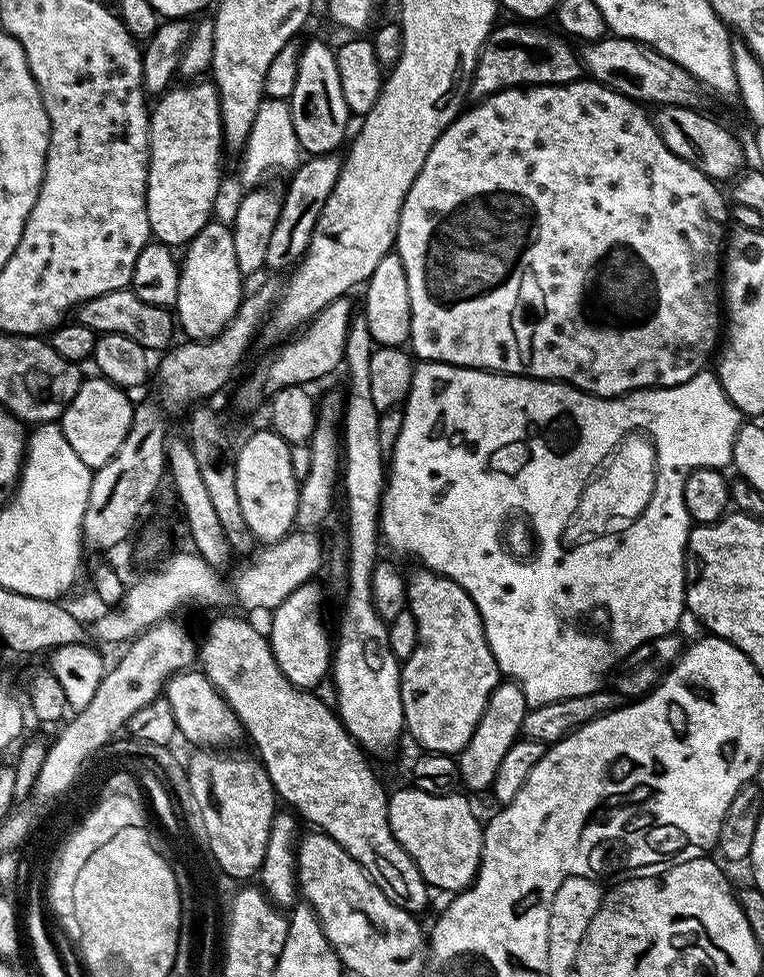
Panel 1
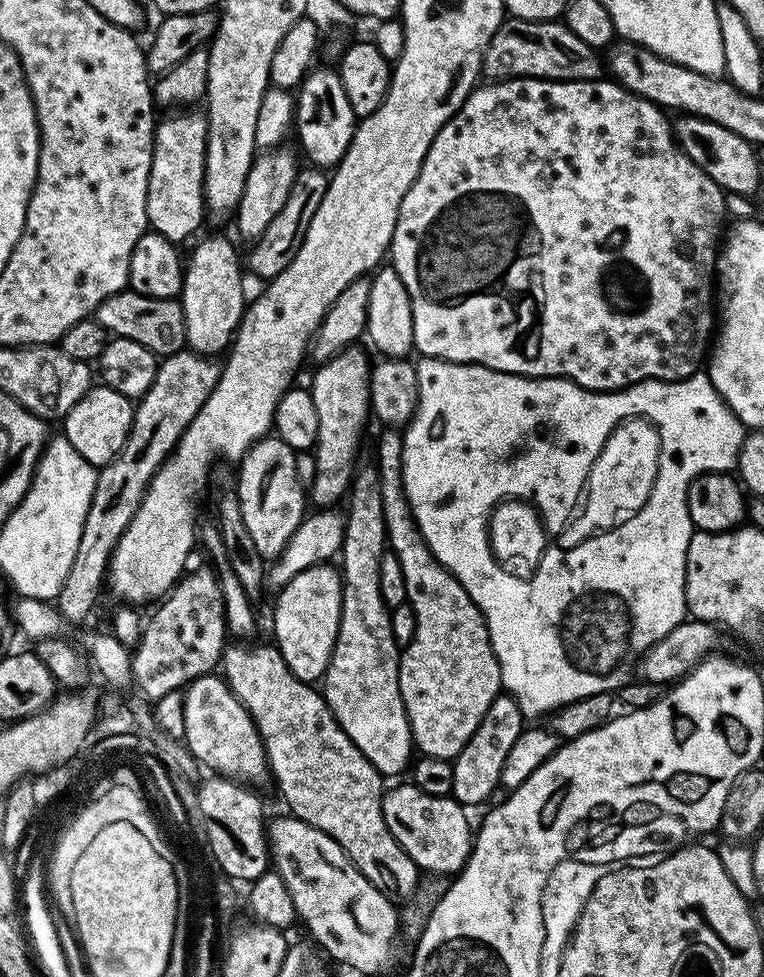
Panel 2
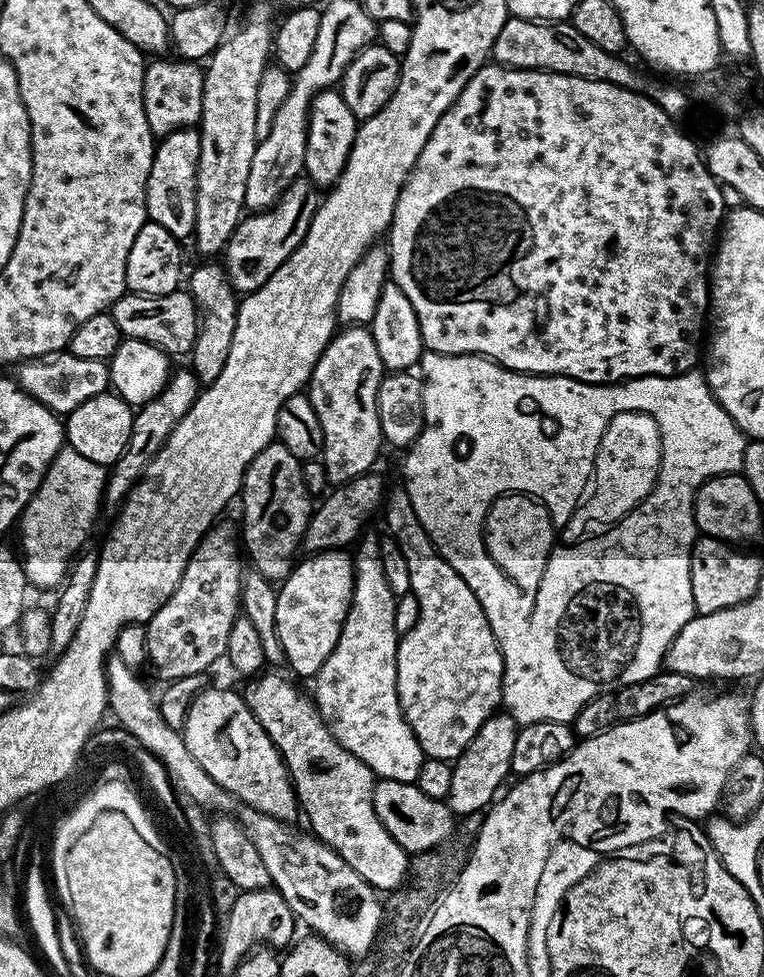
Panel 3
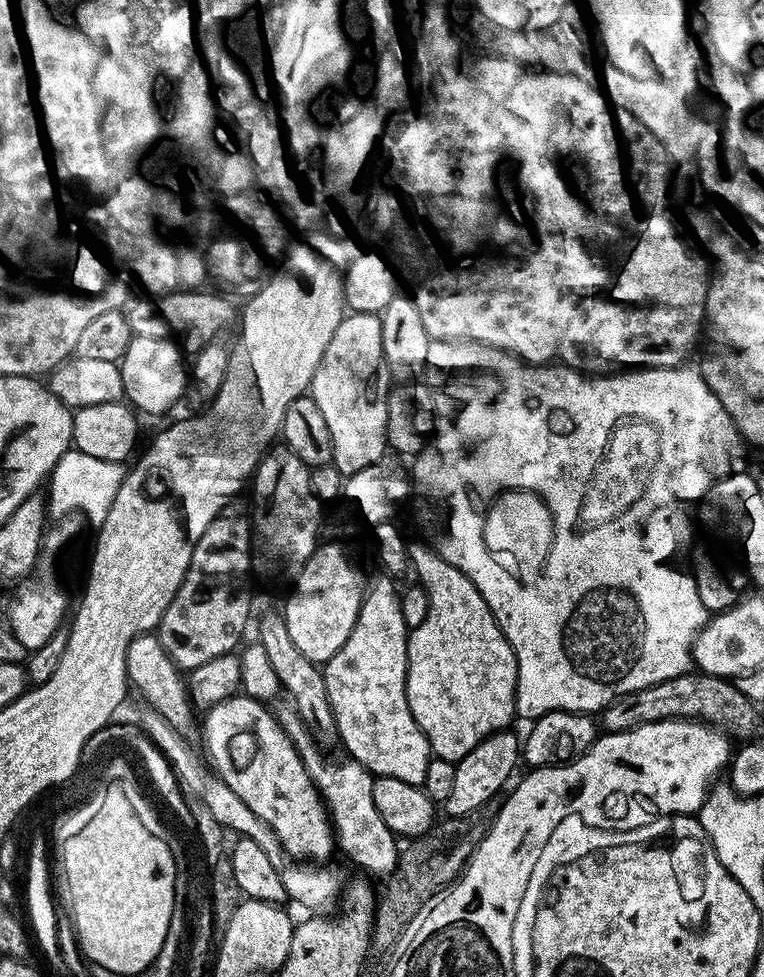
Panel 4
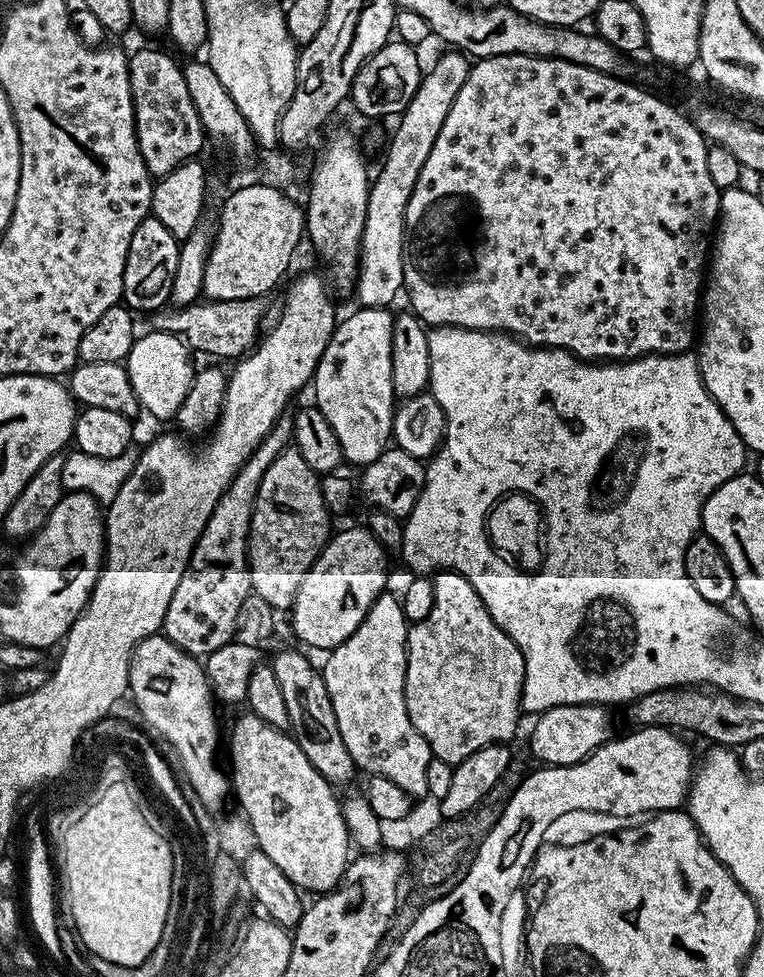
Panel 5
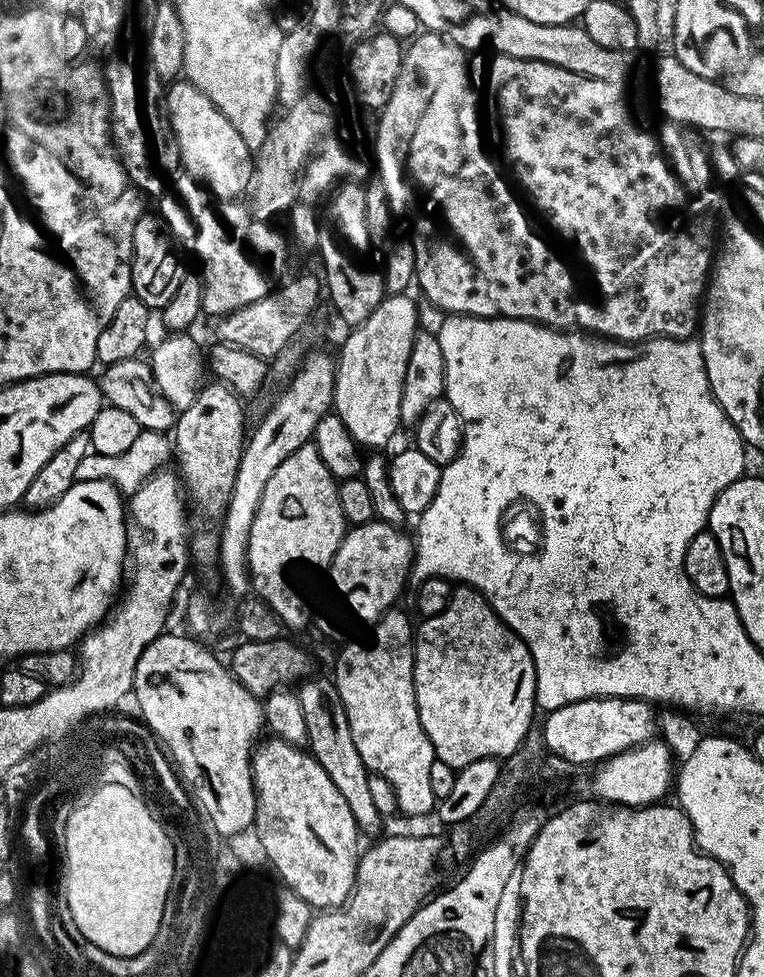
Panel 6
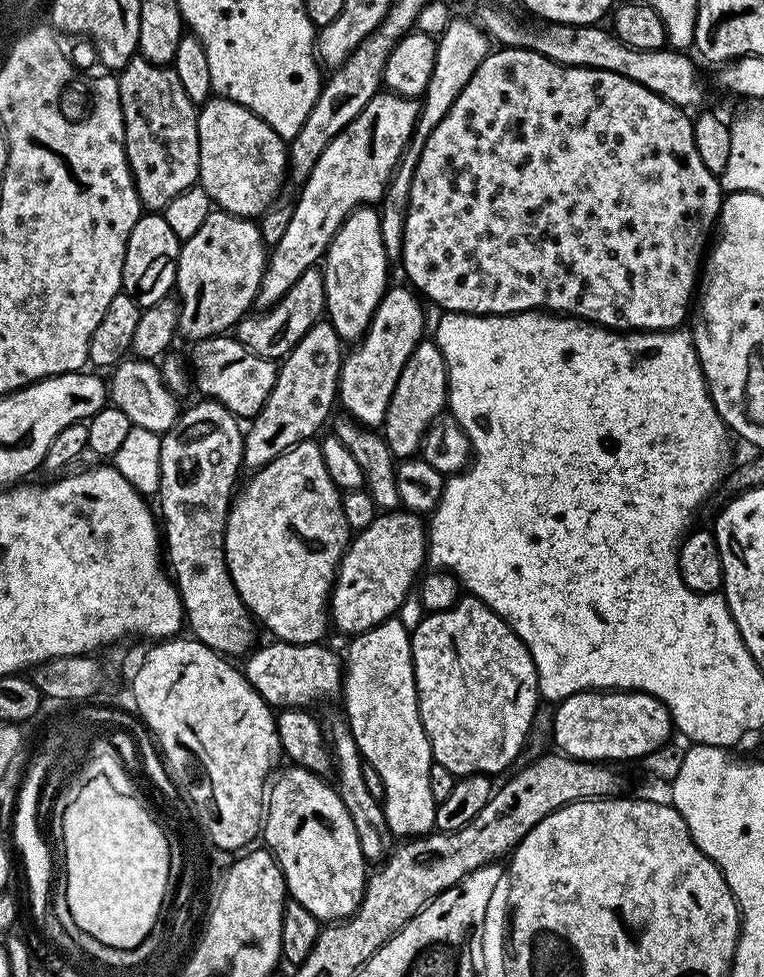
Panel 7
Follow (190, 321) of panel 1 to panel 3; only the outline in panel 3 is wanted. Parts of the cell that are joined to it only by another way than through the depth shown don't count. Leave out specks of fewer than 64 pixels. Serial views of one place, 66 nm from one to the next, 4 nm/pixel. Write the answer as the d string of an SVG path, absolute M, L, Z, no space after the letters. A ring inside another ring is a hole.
M200 262L192 272L192 277L187 277L186 288L191 292L194 302L199 308L198 327L196 329L196 341L190 353L191 371L195 372L197 381L201 385L207 386L222 374L222 366L226 366L226 354L230 354L230 342L234 338L234 326L236 325L236 309L238 307L238 293L228 280L228 274L224 270L223 263L220 262Z

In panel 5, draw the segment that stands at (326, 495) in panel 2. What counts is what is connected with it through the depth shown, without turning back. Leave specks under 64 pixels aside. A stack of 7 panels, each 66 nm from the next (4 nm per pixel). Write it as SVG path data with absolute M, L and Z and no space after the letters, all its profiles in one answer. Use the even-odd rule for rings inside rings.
M361 307L360 312L353 314L349 320L341 319L332 331L330 342L322 354L320 364L316 368L314 388L316 384L315 407L330 422L334 434L340 443L340 454L357 466L374 462L389 447L392 435L392 419L394 405L397 403L396 387L392 381L392 325L393 313L387 307Z

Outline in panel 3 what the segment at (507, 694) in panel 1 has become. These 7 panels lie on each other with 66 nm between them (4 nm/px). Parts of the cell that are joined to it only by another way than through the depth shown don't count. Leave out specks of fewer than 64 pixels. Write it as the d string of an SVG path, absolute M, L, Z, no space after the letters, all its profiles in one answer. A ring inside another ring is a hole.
M497 711L486 722L482 722L478 734L474 734L464 753L456 757L452 764L454 779L450 781L450 794L446 803L457 817L483 813L497 799L501 791L500 783L512 772L510 757L514 755L517 731L516 719L509 716L507 711Z

